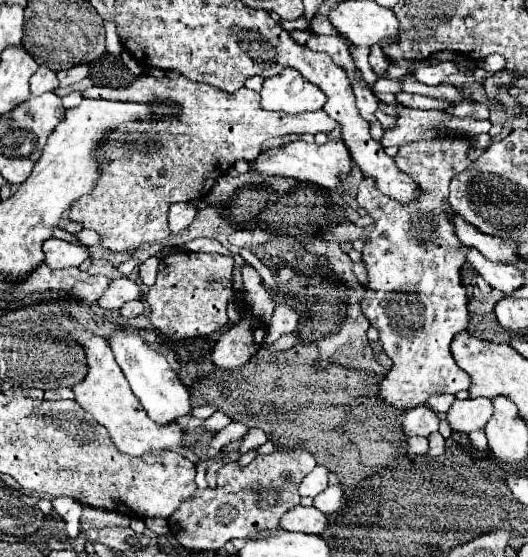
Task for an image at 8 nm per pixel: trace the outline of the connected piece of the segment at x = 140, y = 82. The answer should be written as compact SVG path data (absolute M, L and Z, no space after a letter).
M140 75L128 87L88 87L82 91L88 99L114 99L114 101L132 101L144 105L168 105L174 107L172 113L164 111L148 111L146 119L132 121L128 125L118 125L108 139L102 141L102 149L108 153L104 165L100 165L100 177L96 179L96 187L82 195L72 203L68 219L82 223L84 229L92 229L100 235L100 245L114 253L132 253L144 243L158 243L170 235L168 229L168 209L172 203L188 203L192 199L204 199L214 185L214 179L224 175L238 159L252 159L262 151L262 143L272 137L282 137L288 133L330 133L334 127L334 119L326 115L326 111L314 113L284 113L284 111L266 111L260 107L260 95L252 89L238 89L234 93L220 91L208 83L190 81L186 77L152 77Z

